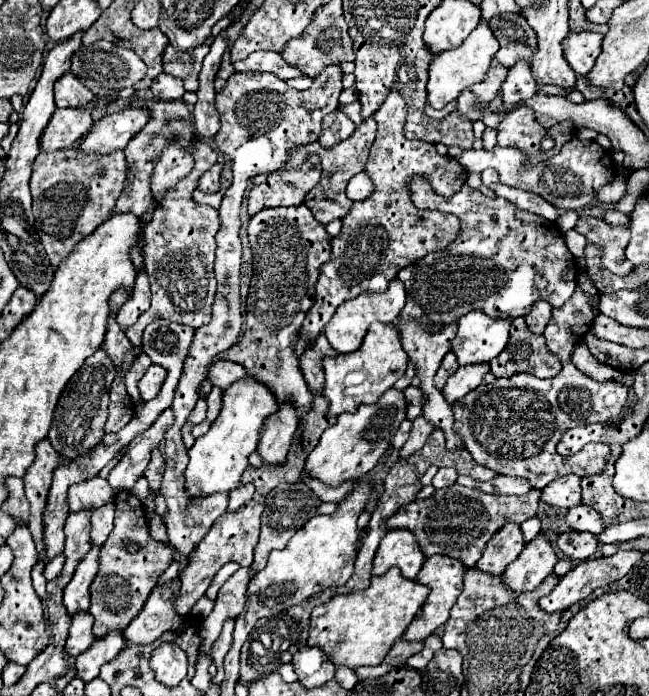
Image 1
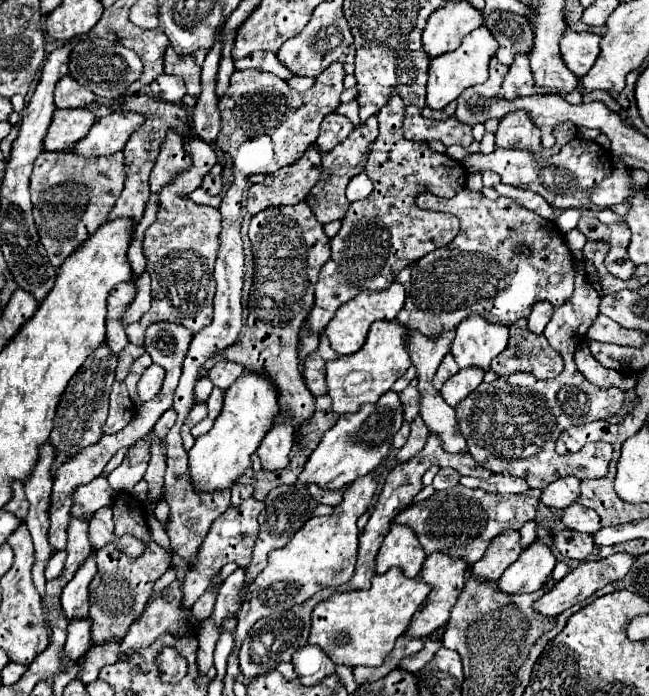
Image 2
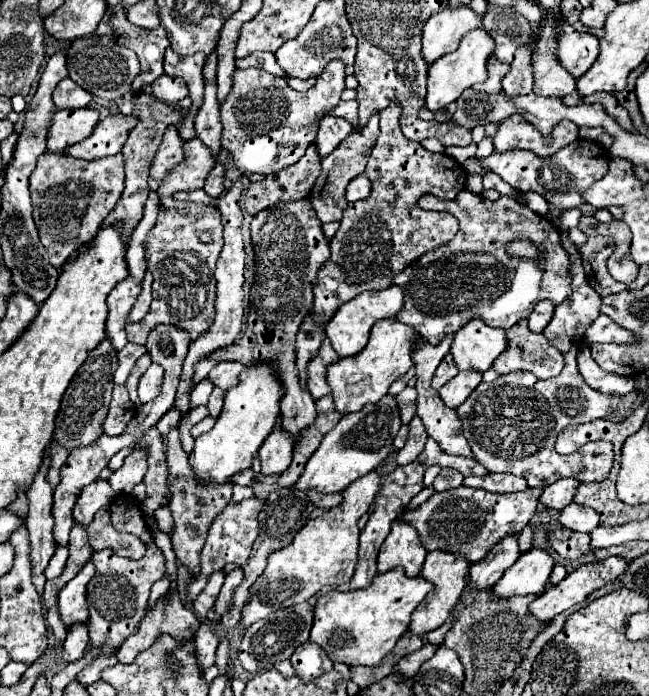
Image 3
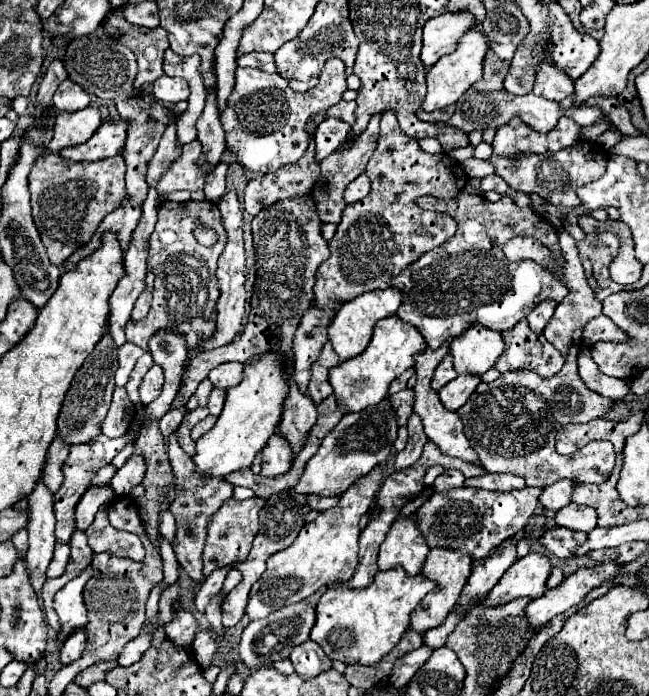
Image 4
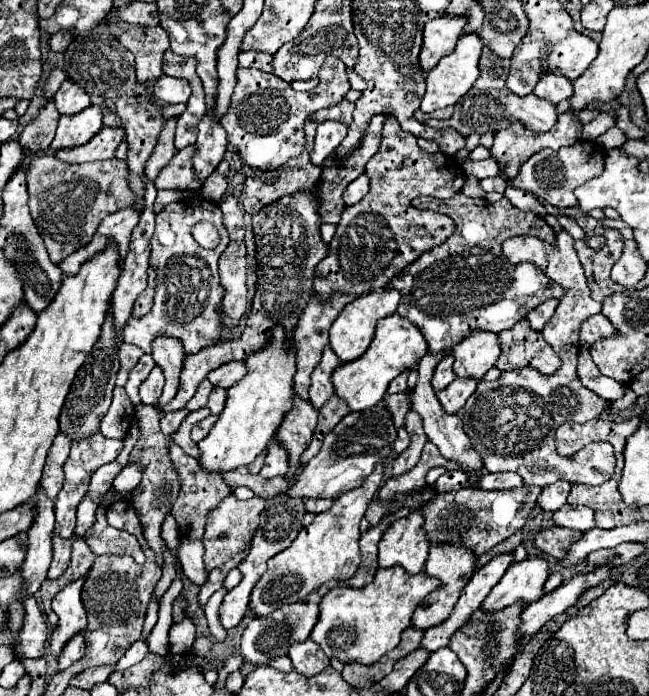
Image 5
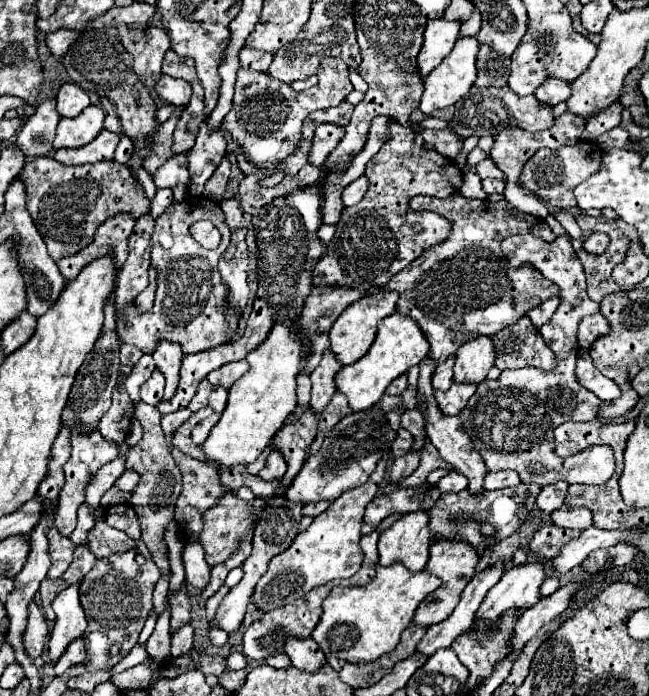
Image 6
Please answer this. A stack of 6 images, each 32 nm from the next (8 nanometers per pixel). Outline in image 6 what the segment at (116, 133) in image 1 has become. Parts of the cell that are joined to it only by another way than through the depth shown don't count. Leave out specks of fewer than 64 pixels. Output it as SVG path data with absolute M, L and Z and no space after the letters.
M104 128L90 144L86 144L82 148L60 148L54 152L54 158L68 166L112 160L118 142L120 142L120 134L114 134Z

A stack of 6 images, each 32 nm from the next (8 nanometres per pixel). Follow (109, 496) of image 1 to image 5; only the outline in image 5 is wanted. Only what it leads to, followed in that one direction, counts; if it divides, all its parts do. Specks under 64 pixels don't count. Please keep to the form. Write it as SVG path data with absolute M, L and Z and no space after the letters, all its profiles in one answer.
M102 494L98 500L86 496L86 498L78 504L78 512L76 512L76 514L78 514L78 524L76 524L76 532L74 532L74 536L84 536L86 530L94 524L94 514L96 514L98 506L102 504L104 496L106 496L106 494Z

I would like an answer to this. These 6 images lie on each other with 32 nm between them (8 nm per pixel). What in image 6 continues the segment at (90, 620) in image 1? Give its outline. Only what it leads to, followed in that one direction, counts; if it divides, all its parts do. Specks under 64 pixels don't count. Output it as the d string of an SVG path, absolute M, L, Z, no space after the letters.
M80 638L80 640L72 640L72 646L68 646L66 650L64 650L64 656L60 656L60 660L58 660L58 664L56 664L56 676L60 676L60 674L64 674L66 672L66 668L70 668L70 666L74 666L74 664L80 664L80 662L84 662L86 660L86 650L84 650L84 640Z

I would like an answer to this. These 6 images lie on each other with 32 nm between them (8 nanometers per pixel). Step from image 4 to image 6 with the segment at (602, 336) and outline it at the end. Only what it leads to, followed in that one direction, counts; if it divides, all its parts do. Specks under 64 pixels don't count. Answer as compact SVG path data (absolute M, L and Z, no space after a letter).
M602 314L586 316L578 326L578 344L582 348L590 348L594 344L594 340L598 340L600 336L606 336L606 334L608 334L608 320Z

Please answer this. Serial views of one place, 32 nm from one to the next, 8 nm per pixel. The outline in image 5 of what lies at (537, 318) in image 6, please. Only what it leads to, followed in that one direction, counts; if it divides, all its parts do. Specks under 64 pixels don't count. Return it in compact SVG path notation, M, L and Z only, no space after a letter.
M546 300L544 304L536 306L536 308L526 316L526 318L530 320L530 326L532 326L536 332L540 332L540 330L544 328L544 324L552 318L556 306L558 306L558 300Z

